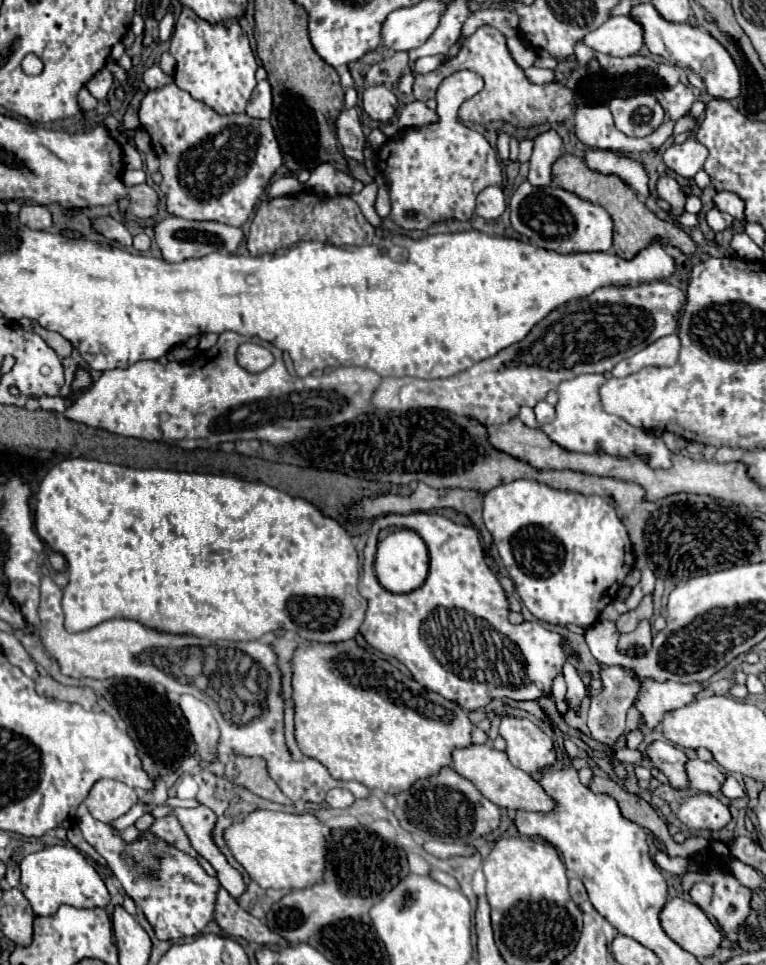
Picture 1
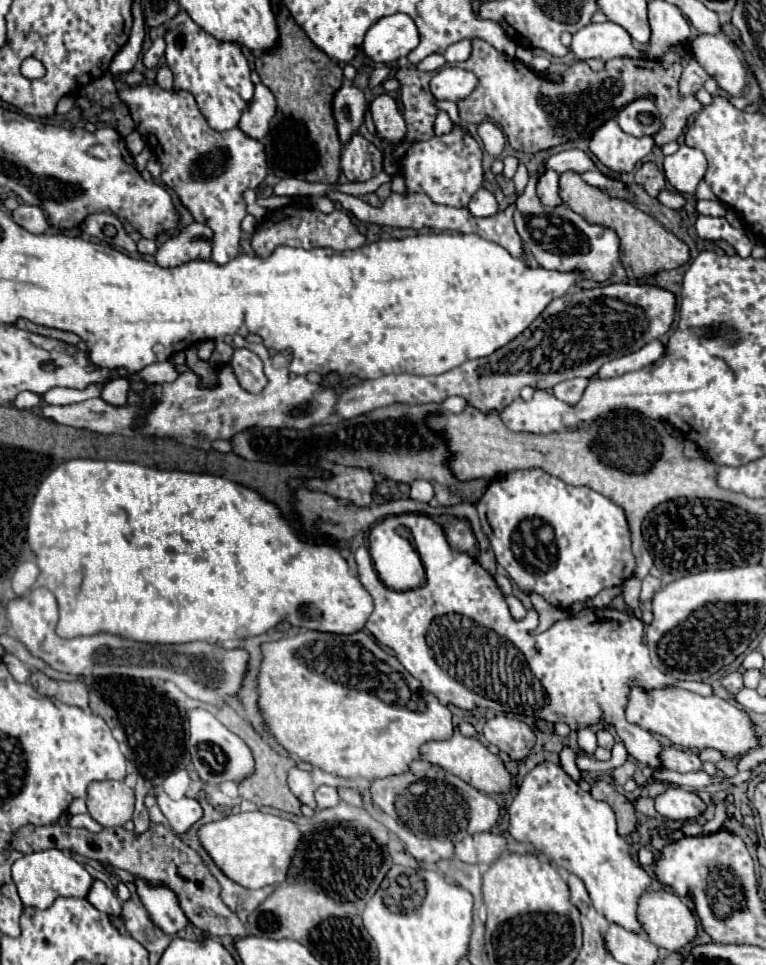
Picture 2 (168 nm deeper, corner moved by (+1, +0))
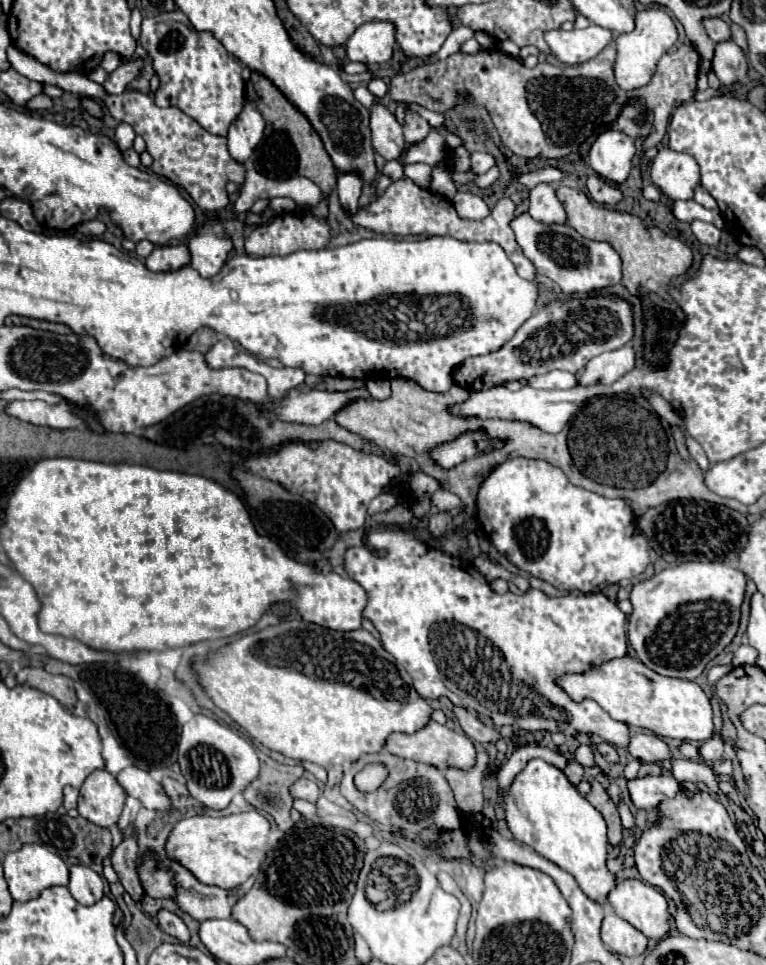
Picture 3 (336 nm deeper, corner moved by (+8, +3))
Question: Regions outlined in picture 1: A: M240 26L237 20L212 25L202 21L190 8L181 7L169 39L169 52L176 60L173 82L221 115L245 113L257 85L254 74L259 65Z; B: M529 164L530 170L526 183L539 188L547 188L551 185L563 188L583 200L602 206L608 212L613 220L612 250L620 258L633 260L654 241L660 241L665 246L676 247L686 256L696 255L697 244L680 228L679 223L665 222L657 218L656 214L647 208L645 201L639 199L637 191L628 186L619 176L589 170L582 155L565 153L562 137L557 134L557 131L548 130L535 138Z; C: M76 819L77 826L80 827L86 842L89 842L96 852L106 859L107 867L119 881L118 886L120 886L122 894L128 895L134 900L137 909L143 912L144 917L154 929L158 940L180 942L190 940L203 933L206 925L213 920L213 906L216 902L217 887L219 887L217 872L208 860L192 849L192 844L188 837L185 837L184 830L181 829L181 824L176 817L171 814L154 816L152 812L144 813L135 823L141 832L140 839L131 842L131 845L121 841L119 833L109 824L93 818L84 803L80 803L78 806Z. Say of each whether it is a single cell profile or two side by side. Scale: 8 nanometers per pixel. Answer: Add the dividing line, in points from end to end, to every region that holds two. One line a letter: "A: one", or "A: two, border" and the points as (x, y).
A: one
B: two, border (565, 154), (551, 167), (551, 181), (553, 184)
C: two, border (155, 816), (146, 831), (158, 840), (163, 840), (187, 853), (206, 873), (216, 877)

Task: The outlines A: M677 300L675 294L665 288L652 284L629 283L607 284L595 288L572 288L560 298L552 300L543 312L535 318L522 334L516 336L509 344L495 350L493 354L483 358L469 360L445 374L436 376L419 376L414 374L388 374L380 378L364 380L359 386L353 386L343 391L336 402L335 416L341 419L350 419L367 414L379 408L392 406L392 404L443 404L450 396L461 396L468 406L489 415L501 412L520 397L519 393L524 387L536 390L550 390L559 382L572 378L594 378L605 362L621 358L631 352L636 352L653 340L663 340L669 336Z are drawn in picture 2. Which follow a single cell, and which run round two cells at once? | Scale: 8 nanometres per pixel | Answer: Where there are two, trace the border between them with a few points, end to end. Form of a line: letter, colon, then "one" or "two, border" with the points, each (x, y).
A: one

